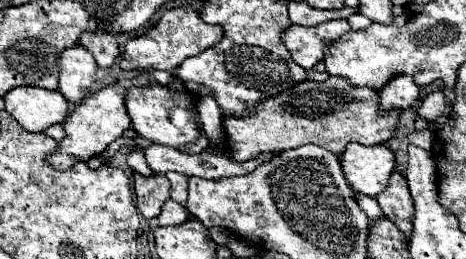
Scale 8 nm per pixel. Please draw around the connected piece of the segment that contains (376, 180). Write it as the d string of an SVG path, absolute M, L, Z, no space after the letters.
M348 143L340 163L354 191L376 197L388 187L388 179L396 165L396 155L386 145Z

